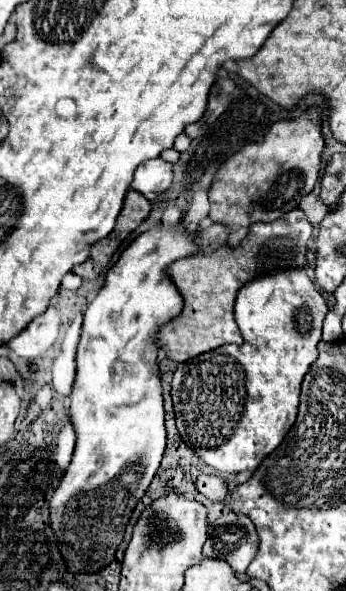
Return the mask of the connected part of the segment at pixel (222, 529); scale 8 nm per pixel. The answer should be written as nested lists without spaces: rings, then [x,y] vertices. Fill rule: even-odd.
[[[223,515],[209,525],[203,555],[227,561],[235,573],[245,573],[259,551],[255,525],[247,515]]]

